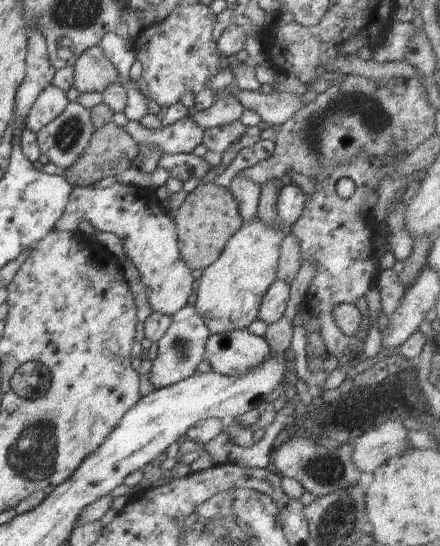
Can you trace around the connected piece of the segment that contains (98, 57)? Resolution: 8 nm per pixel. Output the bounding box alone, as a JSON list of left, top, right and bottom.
[73,46,122,94]

